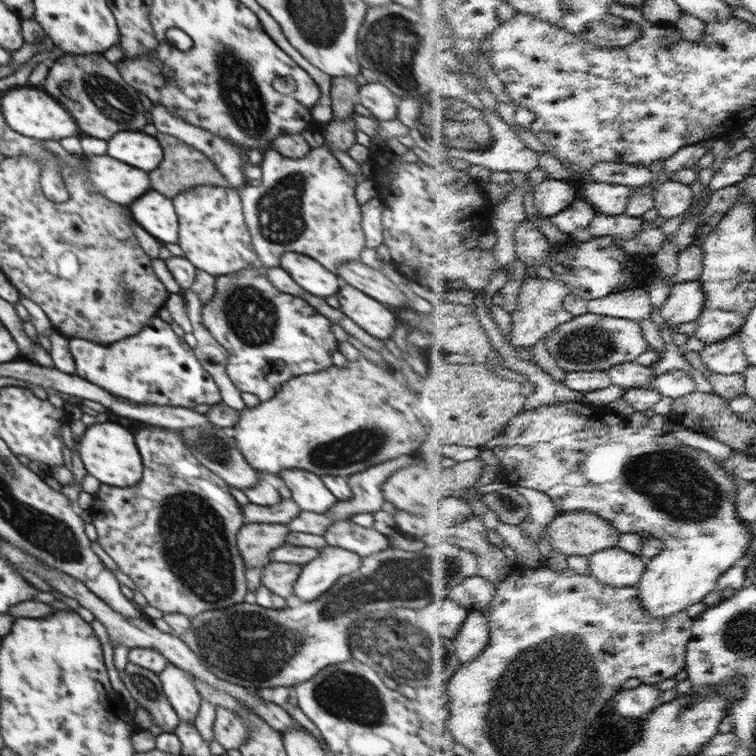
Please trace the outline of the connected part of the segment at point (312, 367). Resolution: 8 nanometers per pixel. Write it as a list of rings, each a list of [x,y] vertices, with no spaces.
[[[257,267],[216,277],[214,296],[202,305],[202,322],[228,350],[226,374],[242,392],[270,400],[292,377],[334,365],[332,352],[344,345],[332,333],[330,320],[302,297],[276,289]]]

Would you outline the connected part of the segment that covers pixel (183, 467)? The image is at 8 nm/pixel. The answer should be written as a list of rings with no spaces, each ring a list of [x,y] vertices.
[[[146,426],[146,428],[140,428],[134,438],[136,438],[136,446],[142,446],[140,454],[142,454],[142,460],[144,460],[144,478],[138,484],[125,488],[100,485],[100,490],[94,495],[94,504],[91,509],[92,523],[97,530],[98,544],[116,562],[119,570],[128,575],[128,578],[138,588],[138,592],[141,592],[142,596],[145,596],[148,605],[154,606],[154,608],[158,608],[158,610],[166,614],[178,612],[178,614],[184,614],[184,616],[192,619],[198,616],[198,614],[208,612],[208,610],[223,610],[234,606],[236,603],[240,604],[244,602],[244,596],[246,596],[248,591],[245,580],[245,571],[247,568],[237,547],[237,534],[246,520],[243,515],[243,508],[230,493],[229,484],[222,480],[220,476],[211,472],[206,466],[203,466],[192,455],[190,448],[187,447],[183,438],[180,435],[171,434],[168,429],[164,430],[164,428],[158,428],[158,426]]]

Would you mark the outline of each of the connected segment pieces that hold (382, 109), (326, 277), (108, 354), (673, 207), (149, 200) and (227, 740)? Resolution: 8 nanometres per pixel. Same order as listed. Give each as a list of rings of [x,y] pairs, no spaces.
[[[376,80],[369,81],[359,89],[360,104],[372,112],[378,121],[394,120],[398,116],[398,98]]]
[[[282,253],[279,267],[286,270],[306,292],[317,297],[336,295],[342,286],[338,275],[304,254]]]
[[[159,316],[152,317],[138,334],[116,342],[96,343],[84,338],[69,338],[69,350],[75,360],[76,375],[136,404],[193,409],[198,404],[221,403],[217,384],[200,364],[193,348]]]
[[[668,179],[661,182],[656,194],[656,206],[659,214],[666,219],[676,218],[691,210],[696,204],[697,196],[690,185]]]
[[[151,188],[128,207],[134,220],[161,244],[177,244],[179,222],[171,198]]]
[[[224,706],[216,707],[212,732],[214,739],[226,750],[239,749],[250,738],[248,723],[244,723],[244,718]]]

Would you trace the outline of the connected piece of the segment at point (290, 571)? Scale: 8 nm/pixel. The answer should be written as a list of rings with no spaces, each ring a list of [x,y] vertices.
[[[269,562],[263,568],[262,582],[268,590],[284,599],[293,598],[294,585],[301,574],[303,566],[284,562]]]

